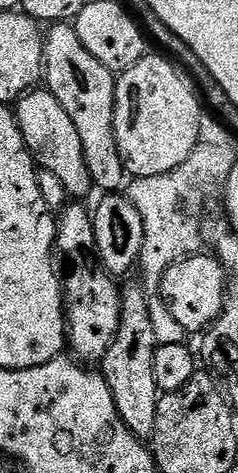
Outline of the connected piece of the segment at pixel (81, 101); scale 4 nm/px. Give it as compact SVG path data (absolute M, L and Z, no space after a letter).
M55 22L46 29L43 41L43 67L45 69L45 88L65 106L65 114L73 118L73 126L77 126L77 135L81 137L81 150L85 150L85 166L89 166L91 183L100 193L115 194L124 187L125 173L121 150L117 150L117 134L115 133L115 81L116 73L110 72L81 42L77 30L70 23Z

